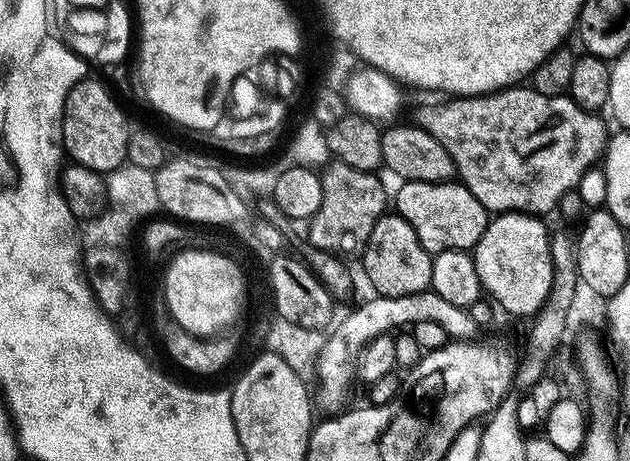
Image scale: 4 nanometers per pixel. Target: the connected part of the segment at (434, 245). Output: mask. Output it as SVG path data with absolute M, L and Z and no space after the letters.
M459 181L451 182L405 182L394 190L394 210L401 214L414 228L422 248L430 255L447 250L475 251L482 232L486 232L490 211L478 204L478 196L470 192Z

